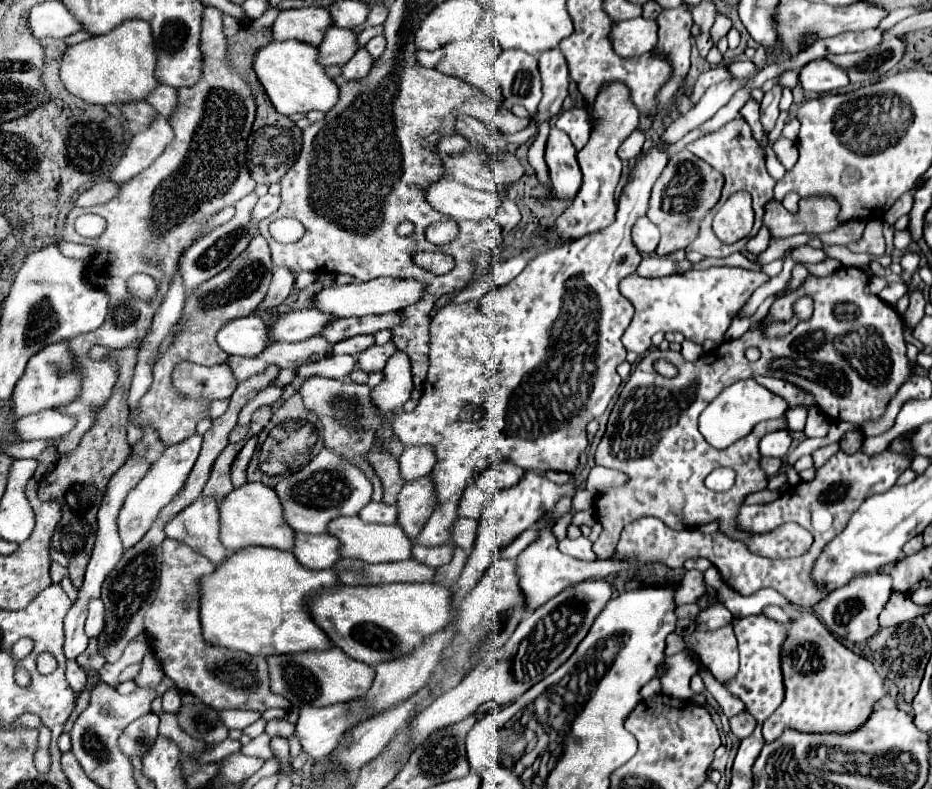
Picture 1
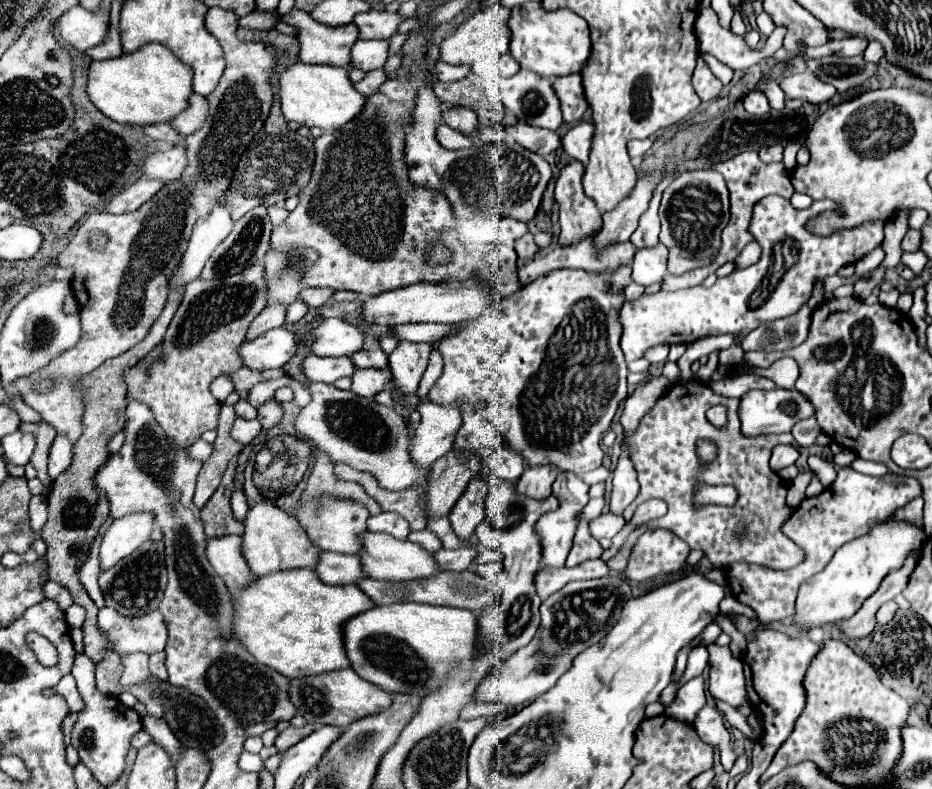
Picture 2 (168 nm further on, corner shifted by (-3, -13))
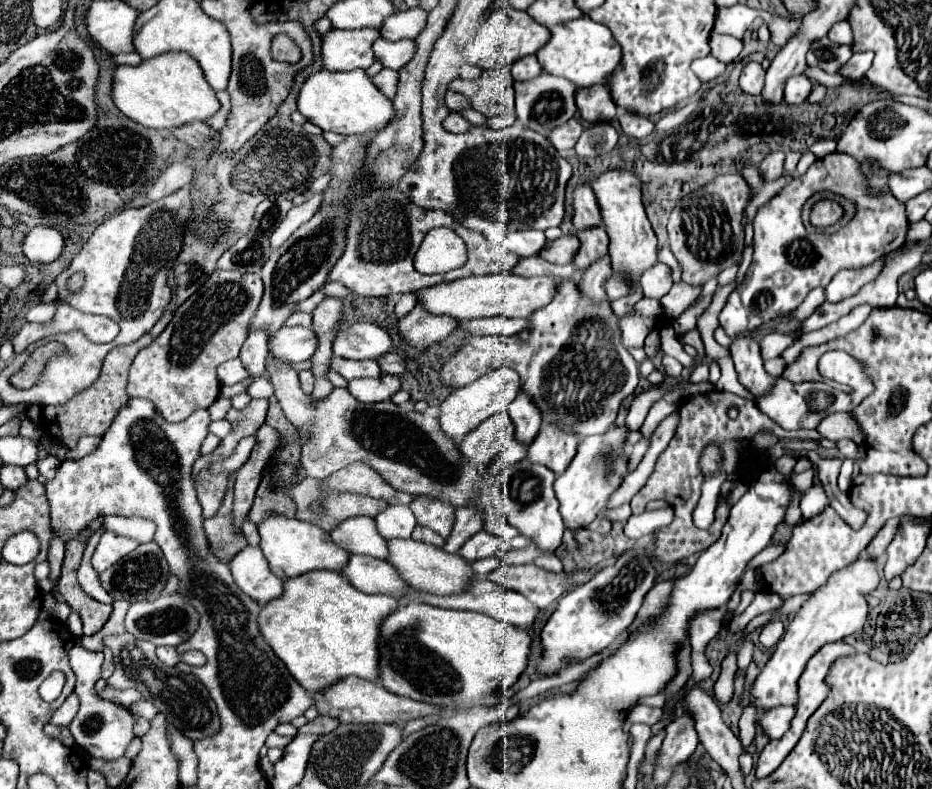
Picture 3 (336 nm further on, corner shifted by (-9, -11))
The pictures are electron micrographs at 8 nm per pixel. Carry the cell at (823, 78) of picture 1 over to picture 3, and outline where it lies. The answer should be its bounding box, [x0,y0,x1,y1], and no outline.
[784,76,812,106]

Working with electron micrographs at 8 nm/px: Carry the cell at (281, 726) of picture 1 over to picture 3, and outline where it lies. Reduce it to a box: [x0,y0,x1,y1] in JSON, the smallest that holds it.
[298,716,340,736]

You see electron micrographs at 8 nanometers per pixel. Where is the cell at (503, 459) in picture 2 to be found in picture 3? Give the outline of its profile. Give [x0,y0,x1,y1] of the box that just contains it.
[508,390,542,442]

